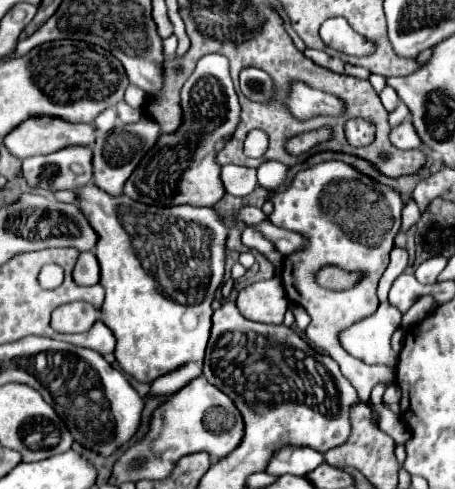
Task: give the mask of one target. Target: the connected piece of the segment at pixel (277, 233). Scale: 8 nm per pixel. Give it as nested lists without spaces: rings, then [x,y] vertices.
[[[262,222],[262,224],[258,224],[258,226],[254,226],[256,230],[260,230],[262,234],[266,234],[266,238],[272,242],[274,240],[274,244],[276,244],[276,248],[284,254],[284,256],[290,256],[290,254],[294,254],[294,252],[298,252],[300,248],[304,248],[306,246],[306,238],[302,236],[302,234],[298,234],[298,232],[288,232],[288,230],[282,230],[282,228],[278,228],[278,226],[274,226],[272,222]]]

